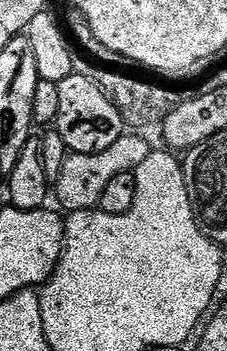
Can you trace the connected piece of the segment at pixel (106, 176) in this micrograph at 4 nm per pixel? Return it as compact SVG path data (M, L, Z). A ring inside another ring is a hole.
M126 130L123 131L120 138L116 138L116 143L108 146L108 150L100 150L100 154L69 153L56 183L56 196L58 192L59 204L57 207L66 208L67 213L88 212L97 209L100 194L104 194L108 182L112 182L112 178L118 177L119 174L134 173L140 166L140 162L144 162L144 158L148 158L152 144L149 144L142 136L145 135L134 130Z

